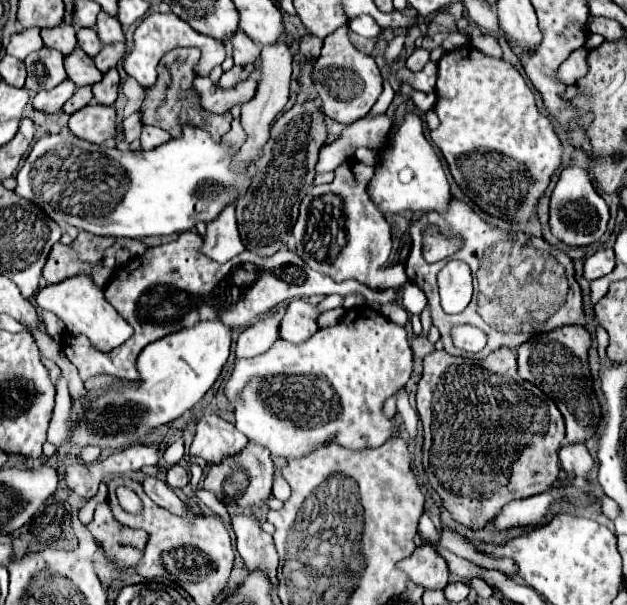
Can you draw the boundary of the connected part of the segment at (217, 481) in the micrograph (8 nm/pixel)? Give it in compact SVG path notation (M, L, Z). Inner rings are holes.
M248 441L248 445L242 451L230 455L230 457L224 457L220 463L208 465L204 489L212 489L218 495L218 499L226 505L260 507L268 499L268 495L272 493L274 471L276 471L276 465L272 461L270 451L258 443Z

